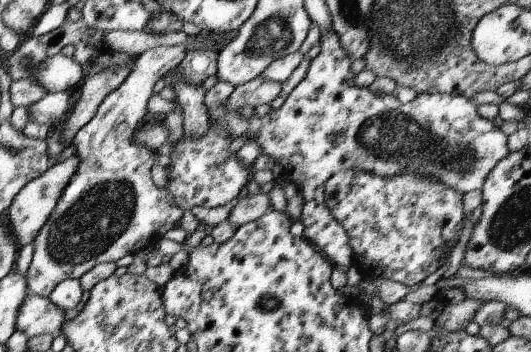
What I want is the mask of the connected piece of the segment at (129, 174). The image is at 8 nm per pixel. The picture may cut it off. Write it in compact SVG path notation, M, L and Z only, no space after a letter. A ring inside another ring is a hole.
M199 32L197 38L179 44L179 46L159 46L153 50L143 52L141 56L135 56L133 70L127 74L127 78L121 82L117 90L107 94L103 98L103 104L99 106L93 120L89 120L75 136L73 136L73 148L79 156L79 166L75 176L69 178L67 186L63 188L57 206L49 214L47 222L39 230L39 234L33 240L33 258L27 270L27 290L33 292L33 296L47 298L51 290L63 282L63 280L79 280L85 272L89 272L97 264L115 264L115 260L131 254L135 256L137 250L153 252L153 246L171 230L179 226L179 220L183 216L183 210L173 202L167 188L157 188L151 182L149 170L155 164L155 152L147 150L145 146L139 146L131 142L131 134L135 134L137 126L149 118L147 116L147 102L151 98L153 84L163 78L167 72L175 70L187 56L187 52L195 50L213 50L219 52L217 38L219 34L207 34Z

